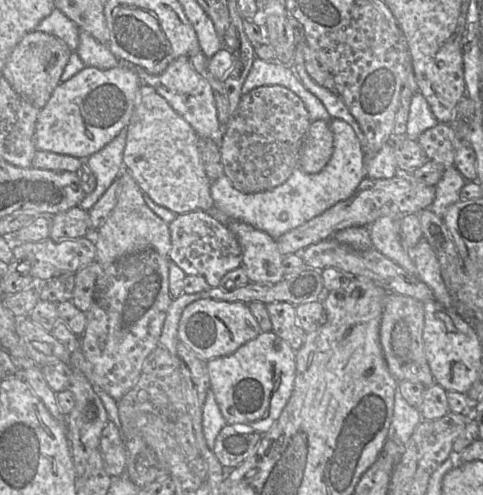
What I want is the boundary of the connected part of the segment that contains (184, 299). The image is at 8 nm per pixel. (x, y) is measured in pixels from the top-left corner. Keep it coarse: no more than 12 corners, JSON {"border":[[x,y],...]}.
{"border":[[207,292],[183,293],[173,299],[159,345],[176,354],[182,312],[192,302],[209,298]]}

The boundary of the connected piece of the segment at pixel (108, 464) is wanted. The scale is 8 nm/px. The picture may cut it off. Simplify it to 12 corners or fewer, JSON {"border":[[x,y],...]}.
{"border":[[110,421],[100,438],[104,468],[118,478],[127,467],[127,451]]}

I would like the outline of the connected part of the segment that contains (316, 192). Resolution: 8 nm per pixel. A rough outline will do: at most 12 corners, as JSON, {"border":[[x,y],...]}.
{"border":[[328,124],[322,171],[296,167],[251,194],[223,175],[214,208],[276,240],[349,198],[365,177],[355,131]]}

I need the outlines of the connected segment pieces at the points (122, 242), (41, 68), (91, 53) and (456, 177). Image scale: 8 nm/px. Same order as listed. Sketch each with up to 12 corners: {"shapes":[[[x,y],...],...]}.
{"shapes":[[[128,171],[103,225],[89,234],[108,267],[147,249],[168,257],[169,224]],[[32,31],[2,77],[42,109],[71,53],[60,38]],[[79,32],[75,52],[85,66],[107,70],[119,60],[107,45]],[[455,165],[435,186],[429,210],[442,218],[467,181]]]}

